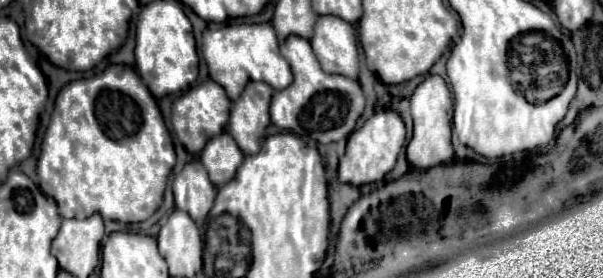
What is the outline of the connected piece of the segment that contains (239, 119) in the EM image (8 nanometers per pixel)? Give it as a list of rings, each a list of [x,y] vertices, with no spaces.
[[[249,81],[241,97],[233,103],[227,133],[235,137],[235,143],[239,145],[239,149],[243,149],[245,155],[255,155],[261,149],[265,129],[271,123],[271,97],[273,89],[267,83]]]

